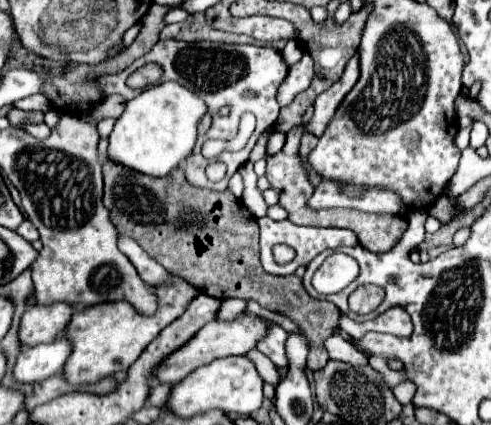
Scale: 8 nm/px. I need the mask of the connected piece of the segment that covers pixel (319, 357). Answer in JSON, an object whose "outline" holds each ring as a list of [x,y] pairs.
{"outline":[[[110,161],[102,167],[104,205],[120,235],[132,237],[170,273],[176,273],[210,297],[254,299],[264,309],[290,317],[312,341],[306,363],[308,369],[318,371],[328,363],[328,353],[322,343],[338,327],[340,311],[328,301],[312,299],[296,275],[276,277],[264,273],[258,257],[258,225],[240,199],[228,189],[216,193],[192,187],[184,179],[182,167],[164,179],[148,177]]]}

